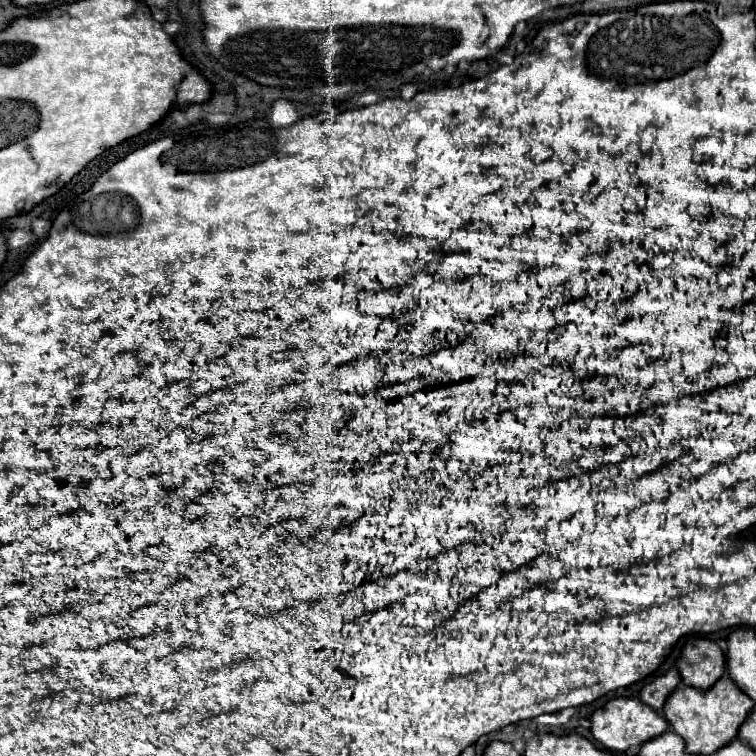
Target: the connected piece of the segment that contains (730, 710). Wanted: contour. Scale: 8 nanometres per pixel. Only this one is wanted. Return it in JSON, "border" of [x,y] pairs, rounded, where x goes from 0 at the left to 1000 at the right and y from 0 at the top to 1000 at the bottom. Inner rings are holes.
{"border":[[[955,893],[939,911],[915,911],[905,903],[899,903],[886,922],[878,930],[878,948],[884,959],[897,970],[907,983],[907,996],[944,996],[955,985],[966,983],[992,938],[997,935],[997,927],[984,919],[963,893]]]}

